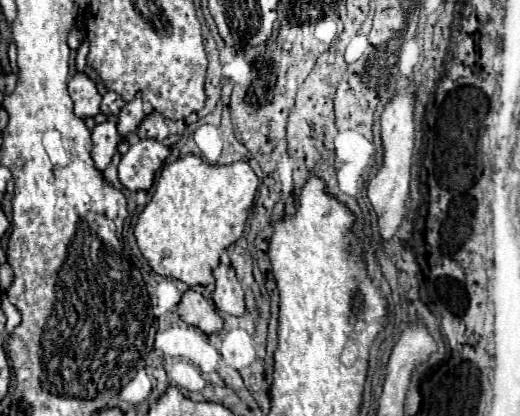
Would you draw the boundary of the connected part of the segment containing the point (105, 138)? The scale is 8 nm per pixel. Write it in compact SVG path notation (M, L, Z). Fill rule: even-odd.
M108 119L108 121L100 123L100 125L96 125L94 131L92 131L92 141L94 141L92 159L94 159L96 167L100 171L104 171L110 165L110 161L112 161L112 157L116 153L116 147L120 143L120 135L116 131L116 121Z

